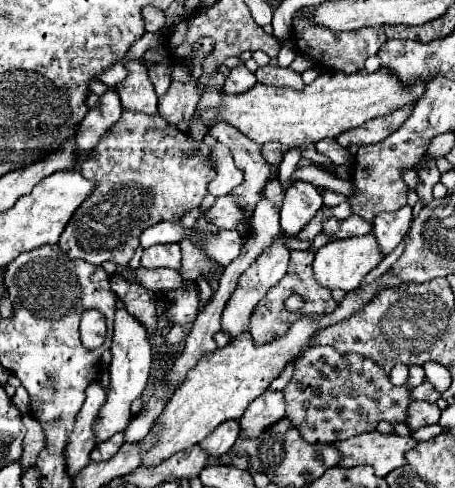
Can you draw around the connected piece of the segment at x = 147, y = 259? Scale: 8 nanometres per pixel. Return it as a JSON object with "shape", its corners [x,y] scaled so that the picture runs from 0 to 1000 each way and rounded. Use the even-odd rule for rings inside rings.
{"shape":[[[345,500],[314,516],[314,549],[398,549],[398,508],[393,500]]]}

